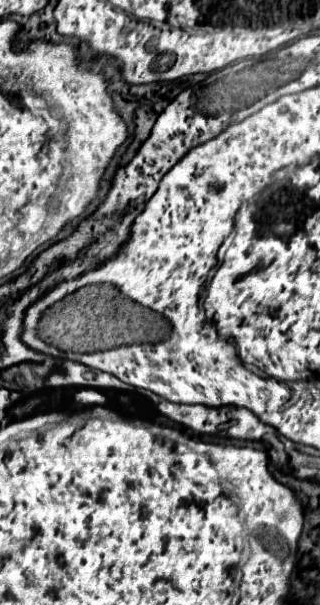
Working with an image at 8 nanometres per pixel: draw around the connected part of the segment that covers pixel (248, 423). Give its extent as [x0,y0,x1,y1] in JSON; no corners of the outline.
[227,409,277,441]

